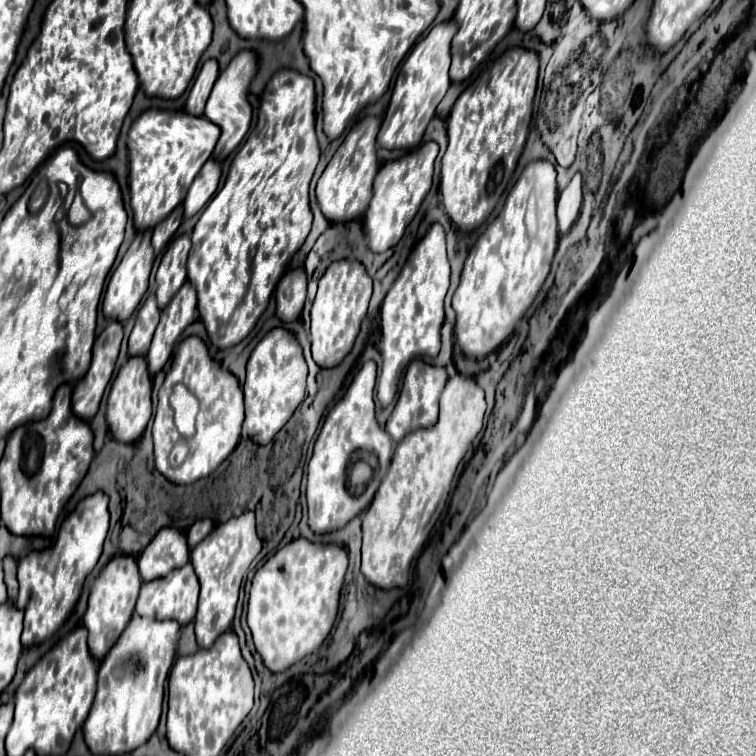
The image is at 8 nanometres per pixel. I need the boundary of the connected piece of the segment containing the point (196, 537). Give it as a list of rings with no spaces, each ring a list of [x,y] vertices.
[[[201,519],[201,521],[195,521],[189,531],[187,531],[187,541],[189,541],[189,547],[195,547],[199,541],[203,541],[211,529],[213,529],[213,519]]]

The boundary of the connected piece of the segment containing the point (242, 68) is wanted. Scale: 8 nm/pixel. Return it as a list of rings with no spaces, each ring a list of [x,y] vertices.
[[[243,49],[231,59],[227,69],[221,71],[221,75],[217,77],[217,85],[213,85],[213,93],[209,95],[209,101],[205,105],[205,117],[209,121],[213,121],[215,125],[219,125],[219,129],[221,129],[221,137],[219,137],[219,141],[215,145],[215,151],[213,151],[213,157],[219,159],[219,161],[223,161],[241,143],[241,139],[249,131],[253,111],[251,111],[249,101],[247,101],[247,91],[249,91],[251,81],[257,75],[257,71],[259,71],[257,53],[249,51],[249,49]]]

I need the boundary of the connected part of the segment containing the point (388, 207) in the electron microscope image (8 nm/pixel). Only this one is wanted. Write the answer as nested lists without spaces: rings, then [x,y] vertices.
[[[427,141],[419,145],[415,151],[395,159],[395,161],[385,161],[375,177],[373,183],[373,199],[365,211],[365,231],[369,237],[369,247],[375,253],[387,251],[393,247],[405,233],[407,225],[415,217],[421,201],[431,189],[431,179],[433,179],[433,163],[439,153],[439,145],[435,141]]]

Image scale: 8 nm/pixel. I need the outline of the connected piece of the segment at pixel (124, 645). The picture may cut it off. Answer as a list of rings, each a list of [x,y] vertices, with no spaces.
[[[133,615],[117,647],[99,665],[97,695],[83,723],[85,743],[95,755],[121,755],[143,745],[157,729],[165,679],[177,655],[181,625],[173,619],[157,621]]]

